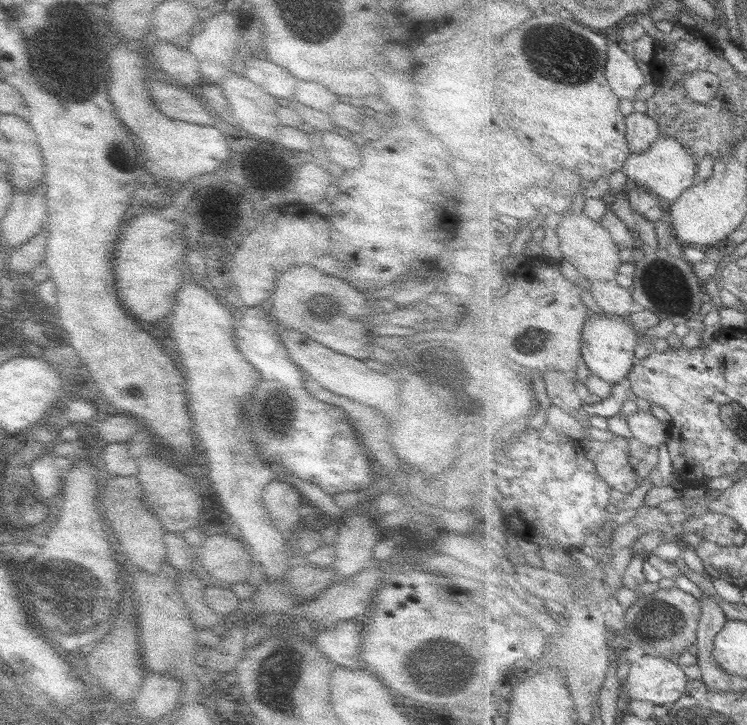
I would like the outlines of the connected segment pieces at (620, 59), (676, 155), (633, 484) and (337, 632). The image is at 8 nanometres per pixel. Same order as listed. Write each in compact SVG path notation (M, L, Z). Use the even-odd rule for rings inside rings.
M620 38L609 45L607 72L610 84L622 100L635 101L638 92L648 84L646 67L625 50Z
M661 136L652 148L640 154L632 153L623 170L630 177L632 186L642 187L653 192L660 200L674 204L688 189L698 183L698 160L674 137Z
M614 434L615 437L608 441L584 438L581 444L585 446L592 462L596 463L602 478L623 494L632 494L644 485L642 478L636 474L627 461L628 439Z
M357 619L340 621L335 627L320 629L313 641L329 659L338 666L358 669L361 666L361 646L365 622Z

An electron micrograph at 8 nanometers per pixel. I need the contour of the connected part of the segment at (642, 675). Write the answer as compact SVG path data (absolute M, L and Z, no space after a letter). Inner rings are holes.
M644 654L629 666L624 689L636 700L669 707L685 696L689 682L684 666L676 660Z

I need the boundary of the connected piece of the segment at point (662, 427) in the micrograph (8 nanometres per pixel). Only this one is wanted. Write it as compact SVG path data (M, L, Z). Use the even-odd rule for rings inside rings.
M638 410L629 418L633 437L650 448L660 448L671 439L670 423L660 422L652 413Z

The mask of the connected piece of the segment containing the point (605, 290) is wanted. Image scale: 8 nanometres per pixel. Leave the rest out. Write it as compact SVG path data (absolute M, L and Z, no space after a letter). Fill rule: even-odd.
M617 280L591 282L590 290L597 304L607 314L630 316L642 312L645 308L634 298L634 289L622 286Z

